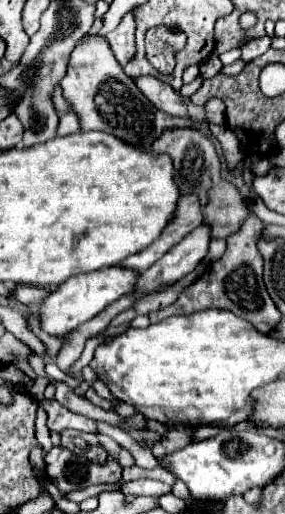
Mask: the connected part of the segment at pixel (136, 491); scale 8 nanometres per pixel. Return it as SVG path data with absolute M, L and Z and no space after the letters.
M136 479L122 485L120 491L125 495L162 496L171 493L171 486L152 479Z

